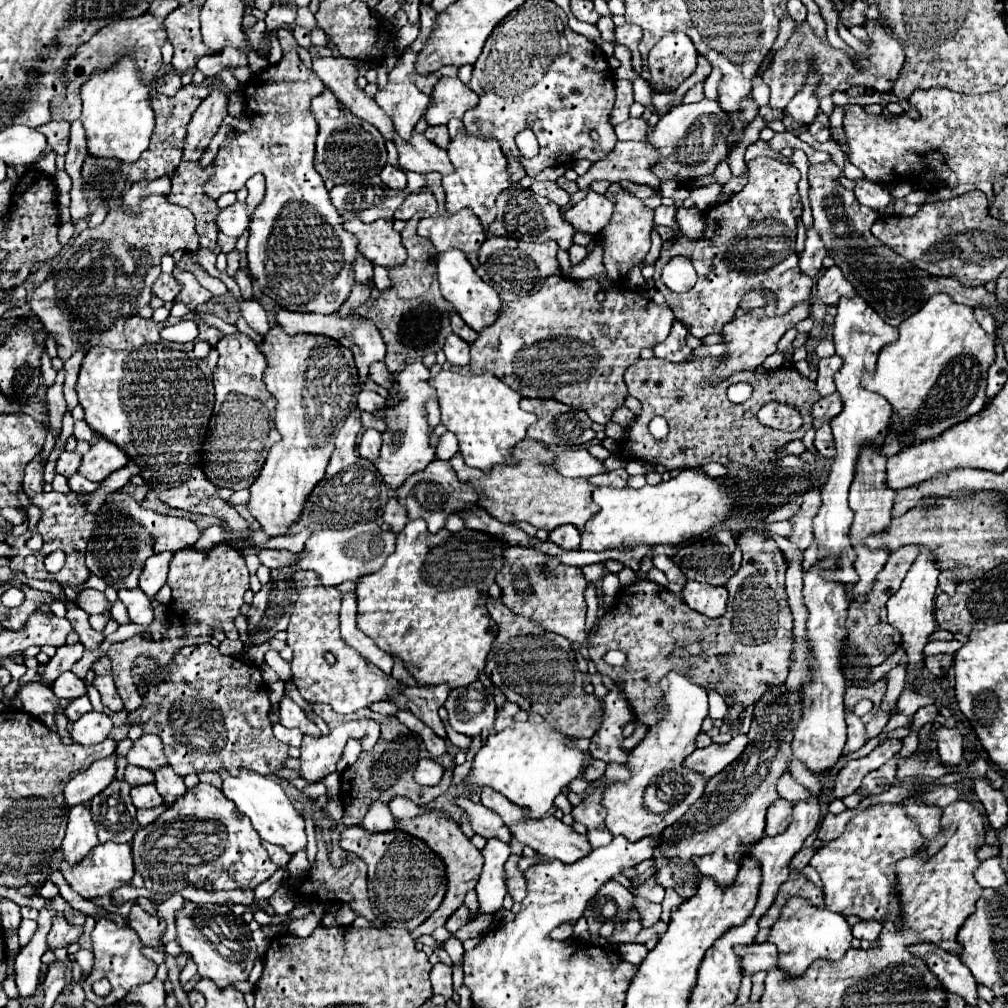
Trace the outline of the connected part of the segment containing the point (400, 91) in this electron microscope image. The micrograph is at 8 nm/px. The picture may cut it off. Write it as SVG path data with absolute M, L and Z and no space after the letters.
M404 50L396 66L388 74L388 84L376 92L376 104L392 118L394 128L400 138L408 140L416 122L424 116L430 106L430 96L422 94L412 82L410 74L414 74L418 54L412 50Z

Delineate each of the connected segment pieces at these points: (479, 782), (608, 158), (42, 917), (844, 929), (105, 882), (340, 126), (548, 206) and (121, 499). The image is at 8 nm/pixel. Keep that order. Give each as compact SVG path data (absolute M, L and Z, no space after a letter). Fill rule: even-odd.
M546 720L542 724L518 722L516 728L508 728L504 732L490 734L486 738L484 746L474 756L472 770L470 770L468 778L466 778L466 786L470 790L482 790L486 786L496 788L496 792L504 794L512 804L526 808L528 818L544 818L548 814L548 810L552 810L554 798L562 792L562 788L568 786L574 778L578 778L582 774L582 770L584 770L582 764L584 764L584 752L568 746L566 736L552 730Z
M616 142L612 154L606 154L602 160L594 162L584 176L578 176L576 184L580 190L588 190L594 180L608 180L608 182L636 182L646 184L658 190L654 184L652 166L660 158L658 150L648 146L648 142Z
M42 908L38 912L36 932L14 960L16 986L18 986L18 992L20 992L20 998L26 998L26 996L34 994L34 990L38 986L38 972L40 972L40 966L42 966L40 958L46 952L46 936L52 928L52 918L56 914L58 912L54 908Z
M790 898L782 906L782 914L778 922L770 928L768 942L776 944L778 948L778 968L784 968L790 978L798 978L806 972L806 968L814 960L840 960L844 952L850 948L852 932L842 914L820 910L810 906L804 898Z
M106 842L106 844L98 844L96 850L92 850L80 864L76 866L68 866L66 862L62 862L62 852L54 852L52 854L52 868L60 868L66 882L70 884L70 888L74 892L78 892L82 898L98 898L104 896L108 892L112 892L114 888L120 888L124 884L130 884L132 876L134 876L134 864L132 864L132 850L128 844L114 844L114 842Z
M326 90L310 102L310 110L318 122L318 140L316 140L316 160L314 166L322 178L330 178L336 184L350 180L366 180L386 166L386 140L380 138L374 126L350 114L346 106L336 102L332 90Z
M512 184L508 190L504 190L498 198L498 218L488 228L494 236L506 236L514 240L526 240L526 242L546 242L554 240L562 250L570 250L574 228L562 218L560 208L554 202L548 202L548 198L542 198L538 194L532 194L532 190L526 190L518 184Z
M114 492L108 496L106 504L102 508L116 508L122 514L132 516L136 522L146 526L152 536L156 538L156 552L178 552L186 546L192 546L198 542L202 530L188 518L174 518L174 516L162 516L158 512L146 510L136 500L132 500L124 492Z

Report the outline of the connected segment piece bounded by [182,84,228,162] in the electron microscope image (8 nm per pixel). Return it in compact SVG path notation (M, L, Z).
M220 84L210 86L210 96L200 102L196 112L192 114L184 138L184 156L182 160L196 162L202 158L202 152L208 148L210 140L222 126L222 120L228 116L228 96L220 90Z

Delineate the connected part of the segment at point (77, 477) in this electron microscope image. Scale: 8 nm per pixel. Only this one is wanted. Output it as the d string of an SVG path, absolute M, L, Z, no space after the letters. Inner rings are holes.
M74 474L72 478L68 478L68 486L70 486L72 492L78 492L78 494L90 494L90 492L94 492L98 488L98 484L90 482L82 474Z

